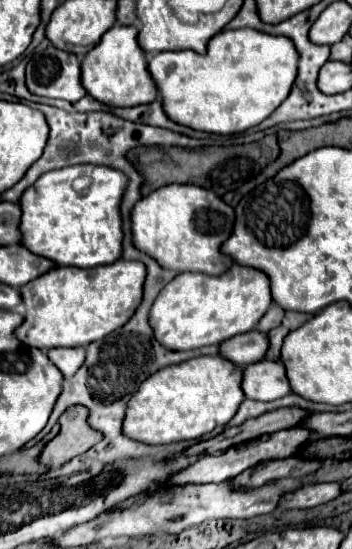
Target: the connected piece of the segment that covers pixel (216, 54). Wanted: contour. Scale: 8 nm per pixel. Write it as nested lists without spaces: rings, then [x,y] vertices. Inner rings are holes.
[[[250,28],[222,30],[208,44],[206,54],[192,50],[160,52],[148,62],[164,114],[192,130],[236,134],[258,126],[290,94],[298,72],[298,52],[286,36],[270,36]]]

